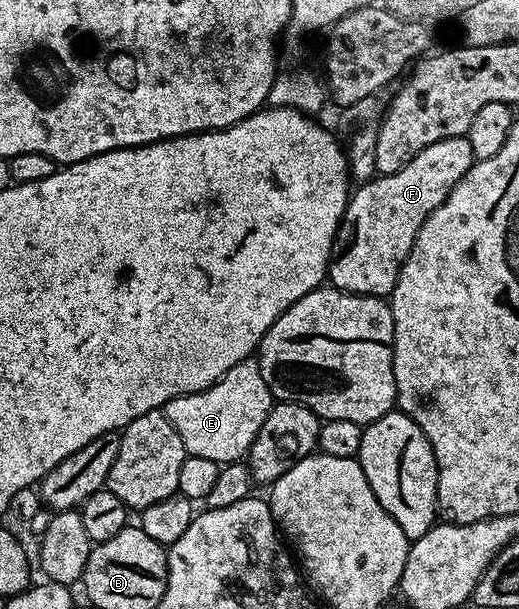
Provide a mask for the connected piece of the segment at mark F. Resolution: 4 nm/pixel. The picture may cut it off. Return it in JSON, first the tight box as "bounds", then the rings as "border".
{"bounds":[329,138,476,298],"border":[[[450,138],[449,140],[437,140],[437,144],[429,144],[405,168],[401,168],[392,174],[379,174],[370,182],[362,183],[359,191],[350,195],[347,211],[339,222],[339,230],[335,234],[335,243],[331,249],[331,261],[329,263],[329,282],[339,290],[350,294],[372,294],[375,298],[383,298],[390,295],[399,275],[399,269],[403,267],[404,260],[409,256],[413,248],[413,240],[417,240],[417,232],[421,224],[439,205],[453,192],[457,180],[469,172],[469,168],[476,162],[473,156],[473,148],[469,140],[462,138]]]}

